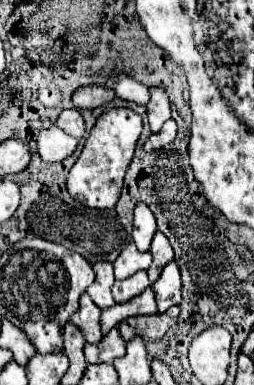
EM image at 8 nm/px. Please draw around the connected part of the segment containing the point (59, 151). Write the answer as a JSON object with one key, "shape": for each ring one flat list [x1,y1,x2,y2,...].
{"shape":[[52,125,38,135,38,155,48,163,64,161,68,155,74,153,76,145,78,141,58,129,58,125]]}

